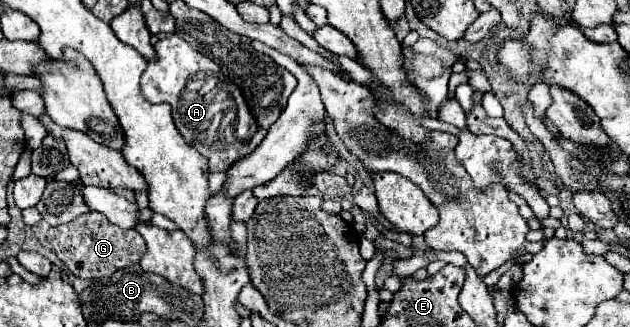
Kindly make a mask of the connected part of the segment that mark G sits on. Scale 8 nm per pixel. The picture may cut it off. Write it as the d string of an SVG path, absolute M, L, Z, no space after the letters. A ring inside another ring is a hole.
M86 212L68 224L50 228L46 240L50 242L56 256L78 278L108 278L116 270L138 264L142 254L146 252L146 244L138 232L134 234L134 230L122 230L114 226L100 212Z

